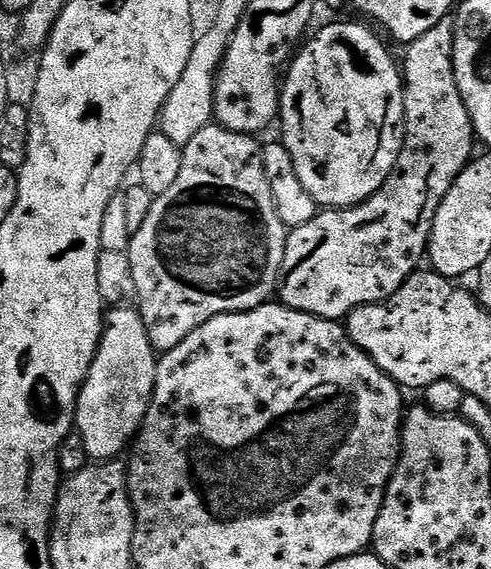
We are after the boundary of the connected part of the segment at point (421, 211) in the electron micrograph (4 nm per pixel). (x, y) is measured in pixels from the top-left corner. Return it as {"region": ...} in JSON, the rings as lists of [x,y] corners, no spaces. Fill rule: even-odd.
{"region":[[[442,22],[436,24],[431,30],[427,30],[427,34],[423,34],[423,38],[419,38],[414,44],[408,45],[405,51],[405,64],[403,60],[403,79],[405,81],[405,122],[403,125],[403,143],[401,145],[401,153],[397,159],[397,165],[393,168],[393,173],[389,175],[389,181],[379,189],[370,200],[364,200],[362,204],[357,204],[353,208],[334,208],[332,210],[318,211],[317,217],[311,222],[307,222],[307,226],[299,226],[292,229],[288,233],[285,241],[285,261],[281,267],[281,279],[279,281],[279,300],[280,303],[286,304],[288,308],[294,308],[300,312],[306,312],[312,316],[318,316],[324,320],[344,321],[356,308],[362,308],[368,304],[381,304],[385,300],[393,297],[407,282],[407,278],[418,271],[420,260],[424,261],[427,256],[429,247],[429,235],[433,229],[435,222],[435,214],[439,210],[439,206],[443,202],[443,198],[447,194],[447,190],[451,190],[451,186],[455,182],[455,178],[459,178],[459,174],[468,166],[470,160],[474,159],[473,144],[475,145],[475,133],[473,131],[473,123],[471,122],[471,114],[467,110],[467,106],[463,102],[463,98],[459,94],[459,86],[455,82],[455,66],[453,65],[453,41],[455,28],[452,23]]]}

